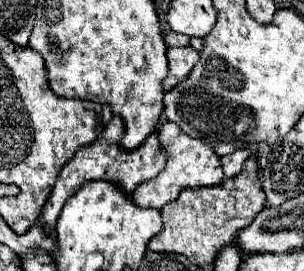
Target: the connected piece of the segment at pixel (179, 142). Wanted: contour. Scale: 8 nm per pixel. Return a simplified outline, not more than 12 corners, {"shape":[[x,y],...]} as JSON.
{"shape":[[166,121],[164,171],[138,185],[138,207],[162,209],[182,189],[220,185],[214,149]]}

